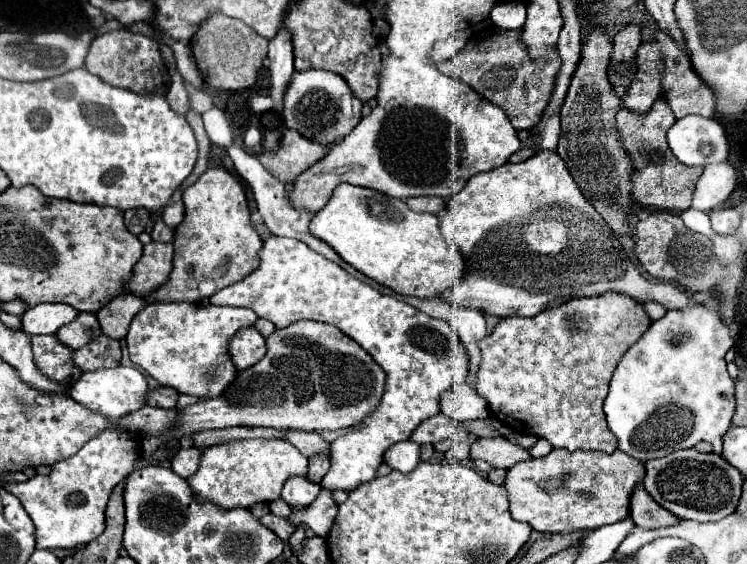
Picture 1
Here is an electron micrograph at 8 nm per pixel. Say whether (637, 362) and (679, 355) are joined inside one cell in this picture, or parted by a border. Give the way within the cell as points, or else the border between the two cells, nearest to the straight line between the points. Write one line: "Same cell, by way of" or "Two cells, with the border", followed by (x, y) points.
Same cell, by way of (655, 379)

